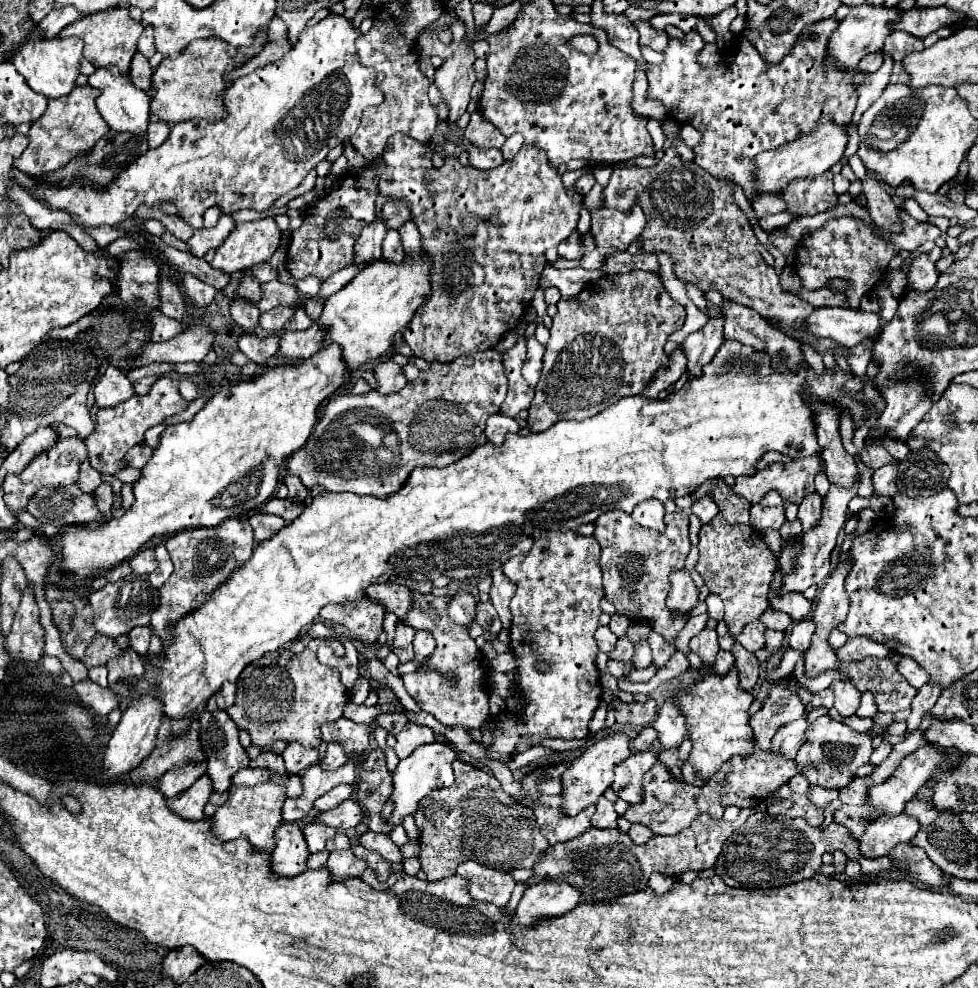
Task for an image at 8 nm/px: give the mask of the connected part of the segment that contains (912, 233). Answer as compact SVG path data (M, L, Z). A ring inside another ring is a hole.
M899 212L899 216L901 216L901 222L905 224L905 228L903 228L903 234L891 236L891 242L881 240L877 234L871 232L869 226L865 226L857 218L831 218L831 220L827 220L819 230L815 230L811 236L807 236L797 248L793 268L795 268L797 276L801 278L803 288L819 290L819 286L821 288L829 286L829 282L833 278L847 280L851 284L843 292L847 296L847 304L849 304L849 308L859 310L861 298L865 294L869 294L881 282L889 260L897 252L901 252L901 250L915 252L923 242L937 240L941 234L939 228L935 228L927 222L917 222L907 212Z

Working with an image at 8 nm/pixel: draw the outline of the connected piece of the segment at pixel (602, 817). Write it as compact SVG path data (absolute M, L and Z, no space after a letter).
M601 796L601 800L595 806L595 814L591 818L591 826L593 828L615 828L617 826L617 812L613 808L613 802L609 802L605 796Z

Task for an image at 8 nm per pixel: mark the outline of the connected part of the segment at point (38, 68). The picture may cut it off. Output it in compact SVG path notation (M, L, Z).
M29 38L13 56L17 72L27 80L33 92L39 92L47 98L67 96L75 88L75 78L79 76L83 42L79 38Z

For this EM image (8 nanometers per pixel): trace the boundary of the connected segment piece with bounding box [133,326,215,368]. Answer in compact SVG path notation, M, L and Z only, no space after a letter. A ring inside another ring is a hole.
M207 326L185 328L185 332L167 342L145 342L141 346L141 354L133 362L133 368L141 368L151 362L201 362L205 354L213 350L213 340L215 334Z

